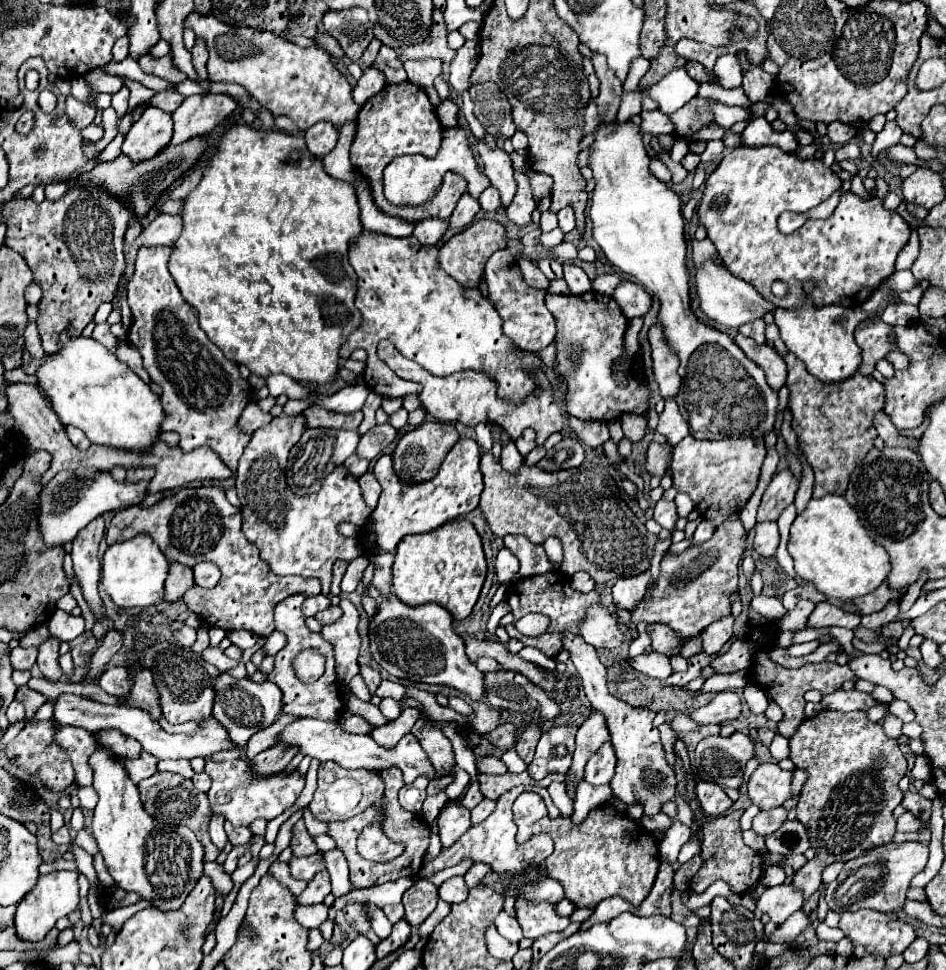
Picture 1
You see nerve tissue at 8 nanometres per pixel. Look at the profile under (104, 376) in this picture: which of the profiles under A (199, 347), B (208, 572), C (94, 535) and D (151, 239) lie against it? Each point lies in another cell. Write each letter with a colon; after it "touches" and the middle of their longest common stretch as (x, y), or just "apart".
A: touches (163, 413)
B: apart
C: apart
D: apart

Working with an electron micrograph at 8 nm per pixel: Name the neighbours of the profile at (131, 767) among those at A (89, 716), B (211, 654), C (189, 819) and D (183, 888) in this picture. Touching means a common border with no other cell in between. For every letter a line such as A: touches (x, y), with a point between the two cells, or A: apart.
A: touches (150, 753)
B: apart
C: touches (148, 777)
D: touches (125, 771)

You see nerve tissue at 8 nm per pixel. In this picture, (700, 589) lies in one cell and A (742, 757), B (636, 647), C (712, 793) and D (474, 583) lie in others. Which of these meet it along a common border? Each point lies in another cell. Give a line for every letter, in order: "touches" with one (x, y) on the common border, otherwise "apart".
A: apart
B: touches (640, 622)
C: apart
D: apart

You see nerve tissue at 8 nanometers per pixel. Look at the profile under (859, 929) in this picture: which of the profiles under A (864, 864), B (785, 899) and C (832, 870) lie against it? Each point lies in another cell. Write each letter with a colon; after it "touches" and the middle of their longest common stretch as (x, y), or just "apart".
A: touches (868, 909)
B: apart
C: apart

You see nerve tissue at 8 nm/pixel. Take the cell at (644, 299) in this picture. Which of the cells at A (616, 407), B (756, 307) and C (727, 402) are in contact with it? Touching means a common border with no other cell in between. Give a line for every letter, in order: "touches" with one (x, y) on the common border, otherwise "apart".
A: touches (620, 307)
B: apart
C: touches (642, 287)

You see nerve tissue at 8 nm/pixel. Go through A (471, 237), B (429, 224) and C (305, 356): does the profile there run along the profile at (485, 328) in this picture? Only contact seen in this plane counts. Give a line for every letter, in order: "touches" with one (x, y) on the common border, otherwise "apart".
A: touches (451, 275)
B: touches (423, 243)
C: touches (355, 294)

